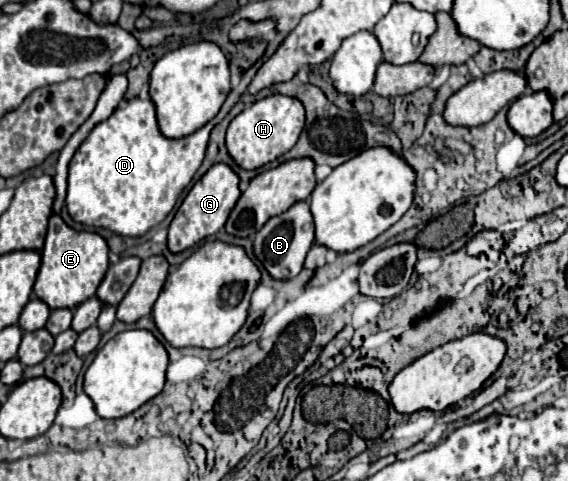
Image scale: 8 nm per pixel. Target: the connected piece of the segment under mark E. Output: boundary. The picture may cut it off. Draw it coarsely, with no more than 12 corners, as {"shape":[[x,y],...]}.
{"shape":[[52,214],[34,284],[50,310],[96,294],[108,244]]}

